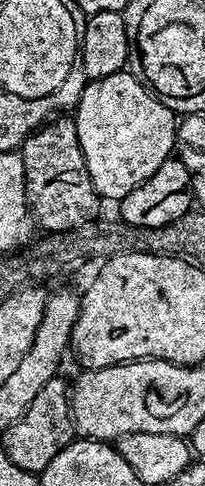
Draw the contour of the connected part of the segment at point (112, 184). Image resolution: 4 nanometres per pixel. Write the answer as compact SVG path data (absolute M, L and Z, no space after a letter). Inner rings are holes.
M131 72L111 74L89 81L80 103L74 107L76 131L101 199L119 200L141 186L176 149L177 115L162 104Z

